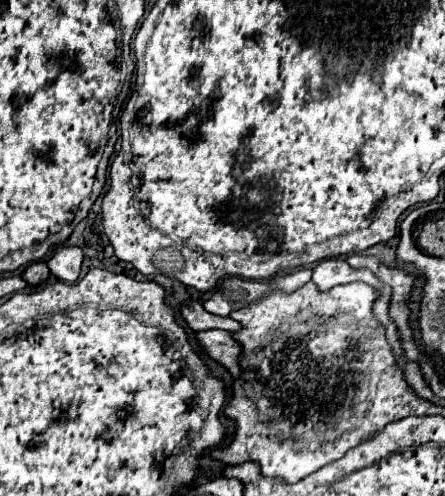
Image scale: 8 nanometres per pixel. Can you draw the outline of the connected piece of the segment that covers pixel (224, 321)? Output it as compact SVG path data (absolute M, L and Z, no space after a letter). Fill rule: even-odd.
M188 302L180 306L180 314L186 320L186 324L198 332L198 330L212 330L212 328L220 328L220 330L228 330L228 332L236 332L242 326L232 320L232 318L222 318L222 316L214 316L208 314L200 302Z

